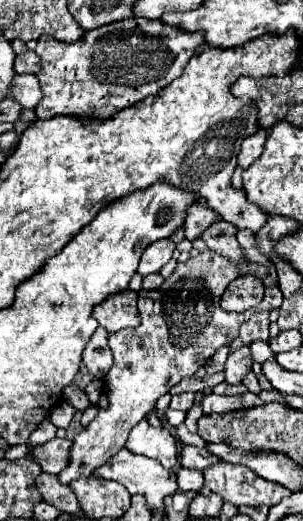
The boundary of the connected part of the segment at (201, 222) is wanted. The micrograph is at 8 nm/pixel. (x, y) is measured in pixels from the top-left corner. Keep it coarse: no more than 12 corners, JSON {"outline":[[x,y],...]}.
{"outline":[[206,204],[186,210],[184,230],[188,240],[216,222],[220,216]]}

